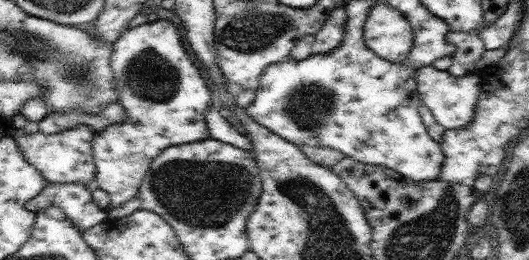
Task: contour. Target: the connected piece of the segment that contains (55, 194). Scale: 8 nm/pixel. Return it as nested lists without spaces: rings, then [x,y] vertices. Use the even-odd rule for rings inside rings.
[[[80,182],[50,183],[36,197],[26,201],[26,210],[36,213],[50,205],[58,205],[68,219],[84,232],[108,220],[108,213],[93,201],[93,187]]]

